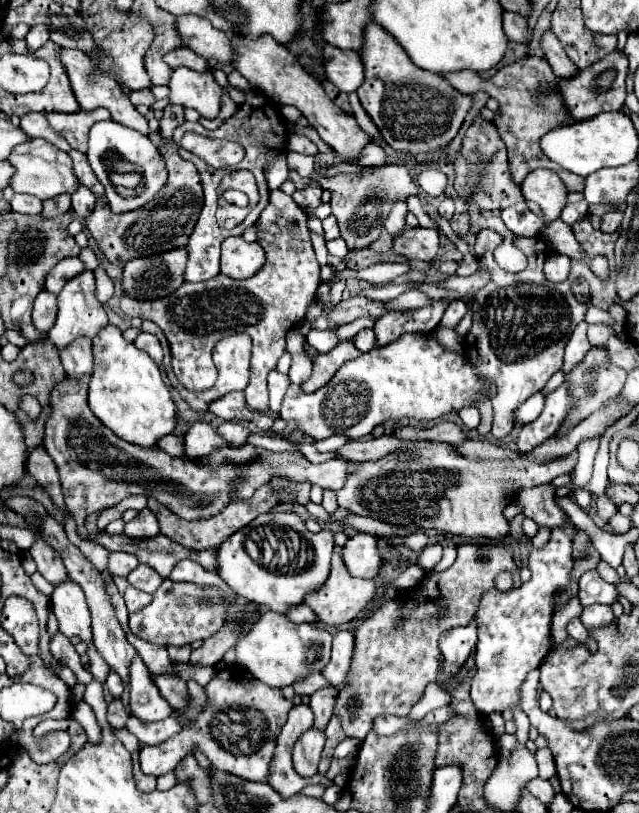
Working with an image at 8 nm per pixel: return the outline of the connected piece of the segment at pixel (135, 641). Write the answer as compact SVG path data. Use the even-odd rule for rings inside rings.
M127 632L127 640L137 648L139 656L143 658L143 662L147 664L149 672L151 674L157 674L157 672L165 672L167 676L179 676L173 668L173 662L169 660L167 656L167 650L163 646L157 646L157 644L149 644L137 636L133 636L131 632Z

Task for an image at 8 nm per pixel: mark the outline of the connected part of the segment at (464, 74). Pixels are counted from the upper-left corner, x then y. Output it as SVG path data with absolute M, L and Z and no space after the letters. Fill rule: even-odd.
M525 56L519 62L503 66L501 70L497 70L497 74L493 78L488 80L484 80L473 70L449 72L449 74L441 74L441 76L445 76L445 80L449 80L449 84L453 84L453 88L457 88L463 94L474 95L479 90L484 90L499 102L499 116L493 122L499 128L499 136L503 138L503 142L507 146L509 168L511 168L511 176L515 180L515 184L521 184L531 170L549 168L559 174L559 178L567 186L567 190L583 190L585 180L581 176L565 172L561 166L551 162L539 148L539 138L545 132L549 132L551 128L557 128L561 124L573 122L569 116L565 116L567 112L559 98L557 76L551 72L551 66L545 58Z

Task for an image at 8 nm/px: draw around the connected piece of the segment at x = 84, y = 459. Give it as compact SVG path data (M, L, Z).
M89 376L81 380L65 378L63 384L53 390L53 414L45 424L43 440L45 450L55 460L55 466L59 470L65 504L76 520L77 531L82 539L87 539L88 535L84 527L87 514L115 506L131 494L153 496L177 516L185 520L197 520L215 516L233 498L251 498L253 492L261 484L267 484L273 476L285 476L295 482L311 482L333 492L341 490L349 476L349 464L343 464L343 460L333 458L315 466L301 452L263 452L259 456L259 462L247 468L229 466L219 472L211 472L195 466L191 458L175 458L163 450L153 452L141 446L133 446L115 436L89 410L87 384Z

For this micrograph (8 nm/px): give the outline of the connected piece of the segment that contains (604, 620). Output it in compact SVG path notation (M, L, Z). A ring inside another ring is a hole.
M601 604L585 608L581 614L581 622L585 624L585 628L599 628L599 626L611 624L613 620L615 620L613 610L609 606L601 606Z

